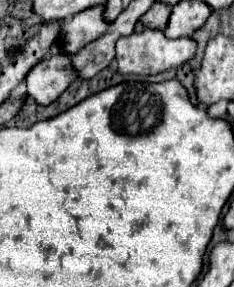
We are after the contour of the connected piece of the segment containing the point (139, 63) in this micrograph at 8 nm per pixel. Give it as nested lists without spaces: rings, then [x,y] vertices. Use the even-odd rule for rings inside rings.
[[[144,30],[124,36],[116,42],[116,72],[118,74],[158,74],[188,62],[196,52],[196,42],[190,38],[168,40],[160,30]]]

